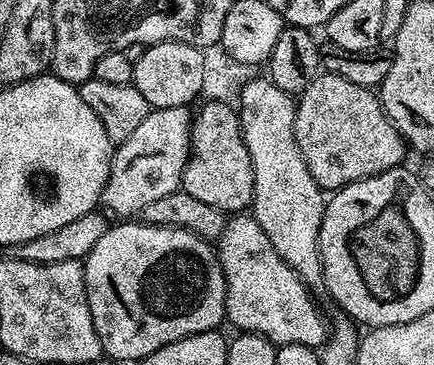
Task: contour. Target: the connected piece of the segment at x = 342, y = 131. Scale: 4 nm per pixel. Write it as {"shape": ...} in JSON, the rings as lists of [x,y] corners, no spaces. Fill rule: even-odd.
{"shape":[[[319,72],[312,83],[296,101],[294,110],[294,130],[296,143],[300,147],[300,155],[304,155],[304,163],[308,163],[308,171],[312,171],[312,179],[324,191],[343,189],[348,183],[358,181],[361,177],[371,177],[389,169],[397,169],[408,154],[408,146],[404,138],[398,134],[396,127],[382,110],[379,94],[372,89],[365,89],[356,83],[348,83],[335,73]]]}

